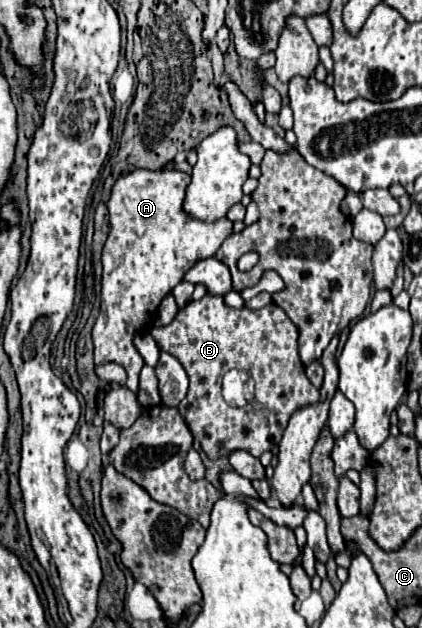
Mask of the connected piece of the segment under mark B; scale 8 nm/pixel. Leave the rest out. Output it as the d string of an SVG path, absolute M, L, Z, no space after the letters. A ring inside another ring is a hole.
M206 294L202 300L190 302L184 308L180 308L172 324L154 328L152 334L162 350L166 350L168 354L180 360L180 364L184 366L190 378L188 394L178 404L178 410L184 416L186 424L190 426L194 440L200 442L202 452L210 460L216 460L222 456L228 458L234 450L246 450L254 458L260 458L262 452L272 450L280 442L282 432L288 424L288 416L292 416L302 406L312 406L320 398L318 388L314 388L310 380L306 378L304 364L298 356L298 328L292 324L292 320L286 316L286 312L280 306L268 304L260 310L250 310L250 308L236 310L236 308L226 306L222 296ZM232 368L246 370L248 374L252 374L256 382L254 400L246 408L232 408L222 398L222 392L220 392L222 378Z

